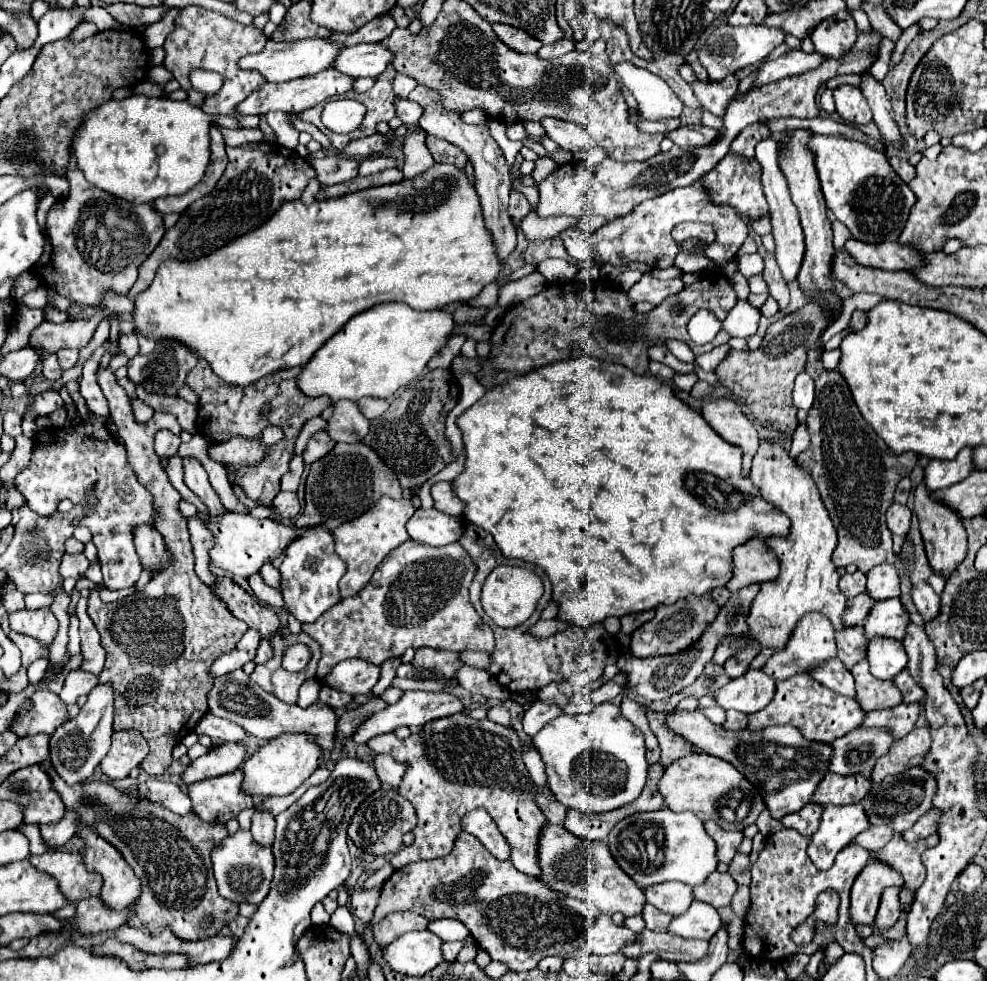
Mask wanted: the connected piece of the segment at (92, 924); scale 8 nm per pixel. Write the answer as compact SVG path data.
M100 897L82 899L78 901L76 909L78 909L78 917L70 923L72 923L72 931L82 931L82 933L98 933L110 927L118 927L128 919L126 917L128 911L116 911L104 905Z

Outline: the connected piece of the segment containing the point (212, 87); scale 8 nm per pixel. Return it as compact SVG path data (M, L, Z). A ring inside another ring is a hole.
M194 69L190 71L190 83L192 83L192 89L204 93L204 95L214 95L222 85L223 80L218 73L212 73L212 71L206 71L206 69Z

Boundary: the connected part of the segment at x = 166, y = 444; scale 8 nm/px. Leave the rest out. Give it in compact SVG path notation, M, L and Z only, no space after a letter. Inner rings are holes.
M158 429L156 437L154 437L154 449L160 457L172 457L176 455L176 449L180 445L180 437L174 435L168 429Z

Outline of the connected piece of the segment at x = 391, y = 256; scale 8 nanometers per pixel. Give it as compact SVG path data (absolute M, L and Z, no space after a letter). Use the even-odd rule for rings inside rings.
M434 163L430 169L422 171L414 179L402 179L392 185L382 185L382 187L370 187L364 191L348 193L336 199L326 199L326 201L316 201L312 205L304 203L284 203L258 231L250 231L250 235L244 235L242 239L234 239L234 243L222 247L222 251L214 251L206 255L204 259L190 261L190 263L178 263L178 261L166 261L162 267L158 267L156 279L152 285L138 295L136 299L136 309L134 309L134 323L136 329L142 333L158 339L178 339L180 343L186 343L198 357L206 359L214 373L224 379L226 383L232 385L250 385L256 379L274 373L278 369L290 369L290 367L304 367L314 353L330 339L334 337L354 315L380 305L388 301L402 301L408 303L412 309L426 311L426 309L440 309L450 303L460 303L460 301L472 301L480 295L480 291L498 279L498 275L504 271L506 261L498 257L496 243L494 239L488 239L490 233L484 223L484 213L480 205L480 197L476 193L474 183L468 179L466 171L448 165L448 163Z

